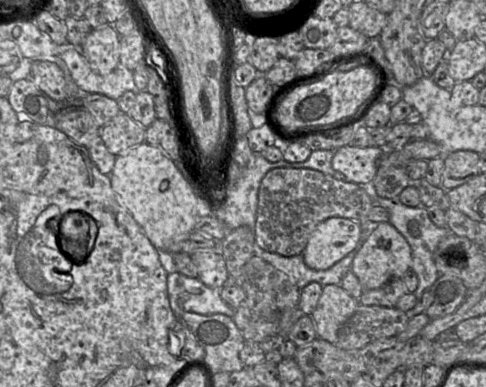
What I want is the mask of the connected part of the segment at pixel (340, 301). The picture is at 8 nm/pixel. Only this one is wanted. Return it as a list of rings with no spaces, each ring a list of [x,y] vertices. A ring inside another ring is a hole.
[[[324,285],[317,305],[310,314],[317,337],[335,344],[339,329],[354,314],[358,305],[358,299],[349,295],[340,285]]]

